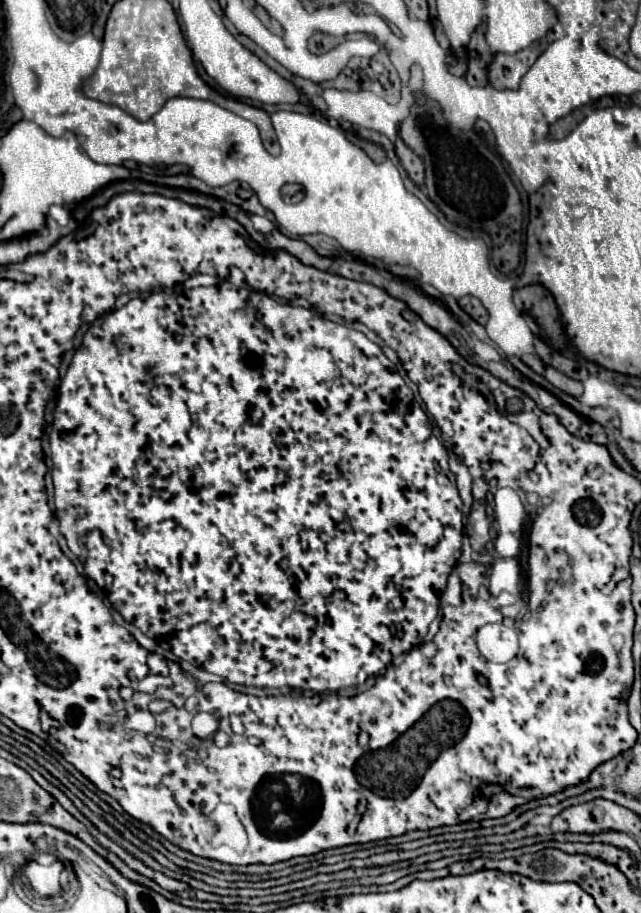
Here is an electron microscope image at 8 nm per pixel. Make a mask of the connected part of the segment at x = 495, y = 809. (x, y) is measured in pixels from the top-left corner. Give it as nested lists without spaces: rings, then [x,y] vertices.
[[[504,790],[504,792],[500,792],[500,794],[494,794],[494,798],[488,800],[488,808],[486,808],[486,812],[484,812],[484,818],[500,818],[500,816],[506,816],[508,812],[512,812],[514,806],[524,804],[526,800],[528,800],[528,798],[510,794],[508,790]]]

